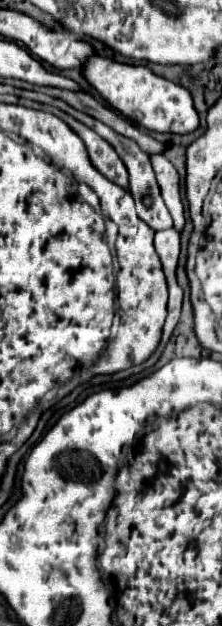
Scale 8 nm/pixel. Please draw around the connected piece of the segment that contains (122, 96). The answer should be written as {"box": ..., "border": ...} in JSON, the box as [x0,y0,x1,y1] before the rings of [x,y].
{"box":[80,55,198,133],"border":[[[92,55],[80,67],[84,79],[124,117],[140,127],[160,133],[190,133],[198,129],[198,113],[194,109],[190,93],[160,75],[154,75],[148,67],[126,65],[106,57]]]}

